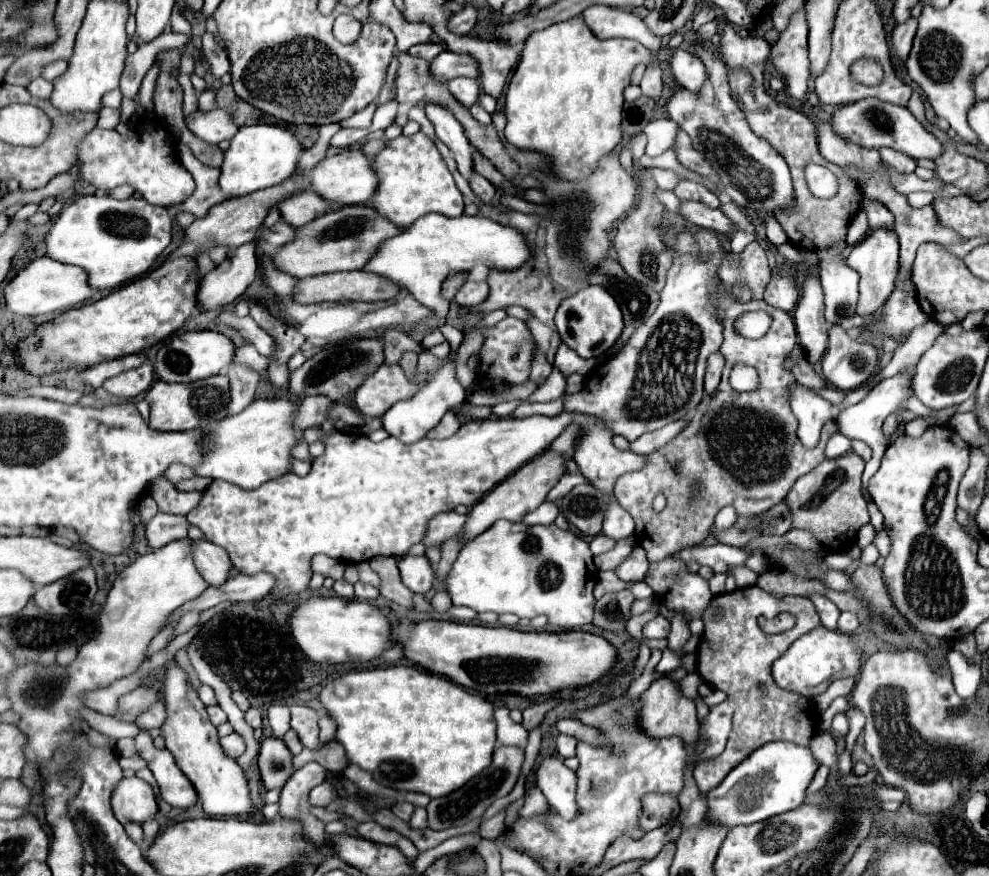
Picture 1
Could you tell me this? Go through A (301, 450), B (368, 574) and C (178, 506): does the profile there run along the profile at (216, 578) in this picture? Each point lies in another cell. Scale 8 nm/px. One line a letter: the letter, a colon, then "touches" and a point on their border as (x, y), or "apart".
A: apart
B: apart
C: apart

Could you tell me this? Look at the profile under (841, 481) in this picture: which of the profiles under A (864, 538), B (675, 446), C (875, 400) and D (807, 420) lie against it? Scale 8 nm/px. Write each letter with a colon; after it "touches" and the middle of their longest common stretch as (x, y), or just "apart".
A: touches (857, 531)
B: touches (803, 475)
C: touches (861, 476)
D: apart

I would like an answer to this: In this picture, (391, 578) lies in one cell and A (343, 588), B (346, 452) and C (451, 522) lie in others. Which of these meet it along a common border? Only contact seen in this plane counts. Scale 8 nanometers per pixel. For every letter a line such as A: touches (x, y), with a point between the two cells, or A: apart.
A: apart
B: touches (382, 555)
C: apart

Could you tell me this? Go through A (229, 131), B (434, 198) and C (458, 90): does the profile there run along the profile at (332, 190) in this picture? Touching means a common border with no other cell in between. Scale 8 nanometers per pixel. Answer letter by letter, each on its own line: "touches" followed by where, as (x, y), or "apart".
A: apart
B: touches (374, 176)
C: apart

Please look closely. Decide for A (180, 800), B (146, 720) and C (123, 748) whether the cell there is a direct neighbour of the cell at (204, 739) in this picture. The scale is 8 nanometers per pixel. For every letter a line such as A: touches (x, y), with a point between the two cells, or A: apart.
A: touches (183, 772)
B: touches (166, 713)
C: apart

